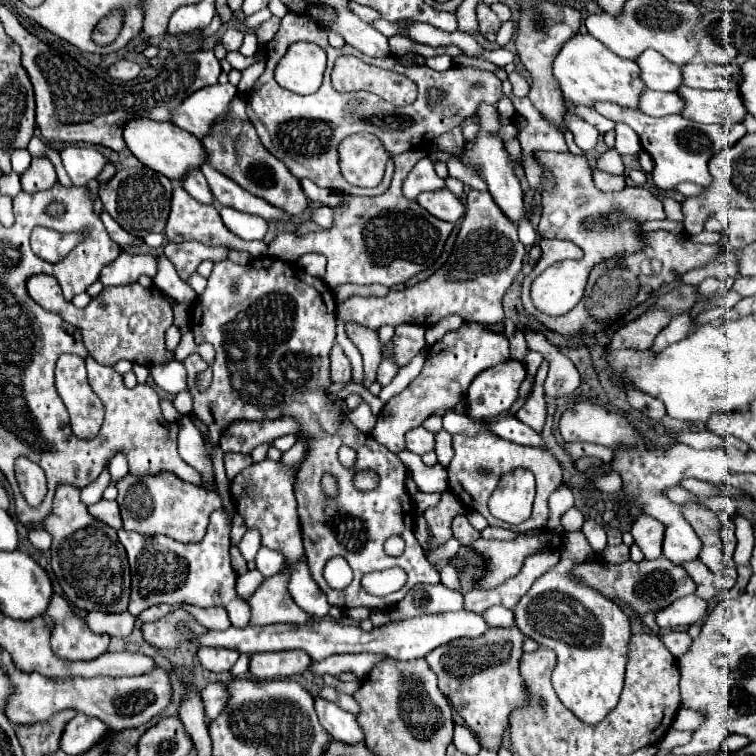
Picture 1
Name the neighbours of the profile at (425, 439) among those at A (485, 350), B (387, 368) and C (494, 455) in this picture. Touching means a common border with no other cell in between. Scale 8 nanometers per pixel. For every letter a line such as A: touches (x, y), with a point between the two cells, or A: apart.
A: touches (408, 431)
B: apart
C: apart

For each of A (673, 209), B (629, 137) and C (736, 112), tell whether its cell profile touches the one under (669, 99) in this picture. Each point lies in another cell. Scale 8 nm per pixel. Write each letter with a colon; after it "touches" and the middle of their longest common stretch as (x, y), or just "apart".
A: apart
B: apart
C: touches (682, 101)

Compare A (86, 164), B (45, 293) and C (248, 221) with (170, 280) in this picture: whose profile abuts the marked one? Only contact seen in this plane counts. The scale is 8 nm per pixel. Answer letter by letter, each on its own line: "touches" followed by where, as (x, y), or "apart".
A: apart
B: touches (162, 293)
C: apart

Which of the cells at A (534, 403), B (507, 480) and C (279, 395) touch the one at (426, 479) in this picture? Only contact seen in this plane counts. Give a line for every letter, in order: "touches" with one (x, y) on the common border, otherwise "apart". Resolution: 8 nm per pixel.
A: apart
B: apart
C: touches (401, 461)

